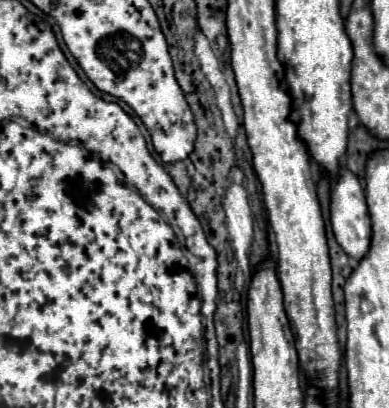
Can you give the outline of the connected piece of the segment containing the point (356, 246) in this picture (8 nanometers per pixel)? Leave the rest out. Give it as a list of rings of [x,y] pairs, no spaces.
[[[344,170],[332,190],[332,202],[330,202],[330,212],[332,212],[332,228],[334,228],[334,236],[338,240],[338,244],[342,246],[342,250],[354,258],[354,260],[362,260],[370,248],[370,216],[368,216],[368,206],[366,206],[366,196],[364,190],[358,182],[358,178],[350,172]]]

